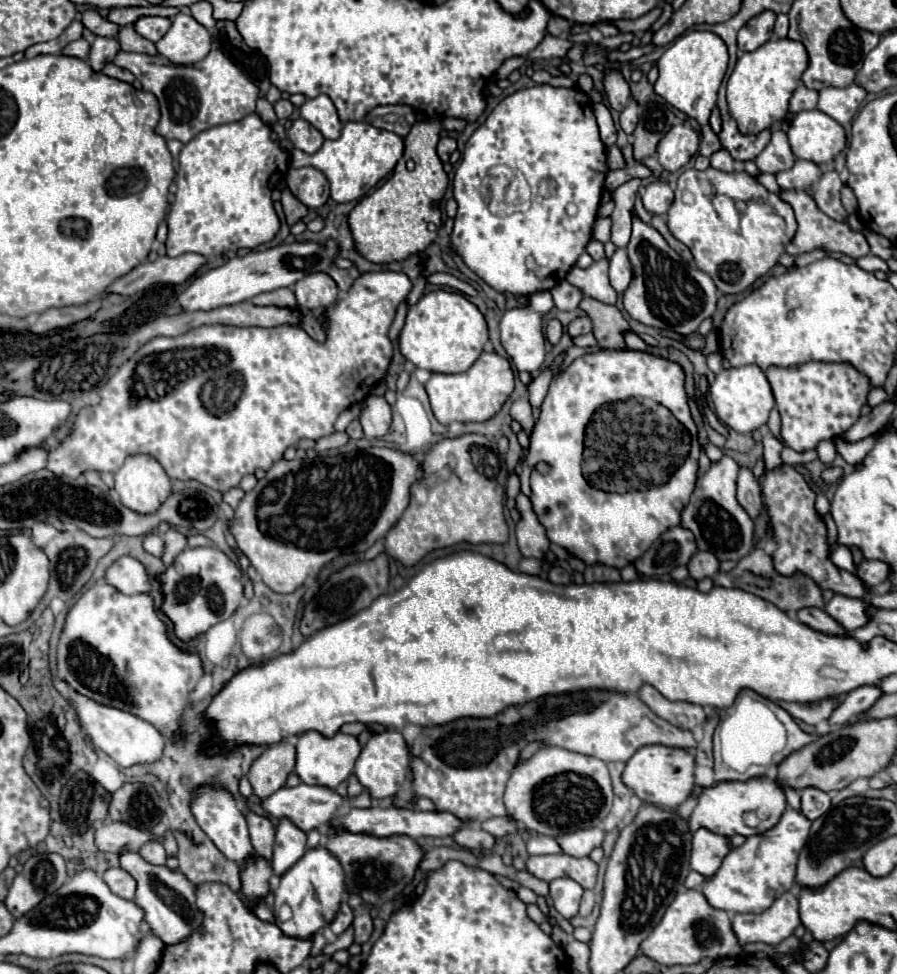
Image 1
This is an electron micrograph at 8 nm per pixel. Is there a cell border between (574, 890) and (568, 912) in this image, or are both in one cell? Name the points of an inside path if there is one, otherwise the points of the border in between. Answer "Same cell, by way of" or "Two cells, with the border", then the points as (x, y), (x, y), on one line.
Same cell, by way of (566, 901)

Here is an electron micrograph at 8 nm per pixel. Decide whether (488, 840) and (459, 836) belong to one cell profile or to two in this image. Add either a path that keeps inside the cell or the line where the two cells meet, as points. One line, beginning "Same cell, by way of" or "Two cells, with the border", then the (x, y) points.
Same cell, by way of (474, 835)

